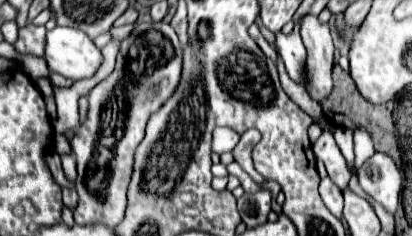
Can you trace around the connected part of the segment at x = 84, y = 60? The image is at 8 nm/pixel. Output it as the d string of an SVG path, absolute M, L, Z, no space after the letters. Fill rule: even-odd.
M56 26L46 34L44 60L52 72L76 82L96 74L102 66L102 50L82 30Z

